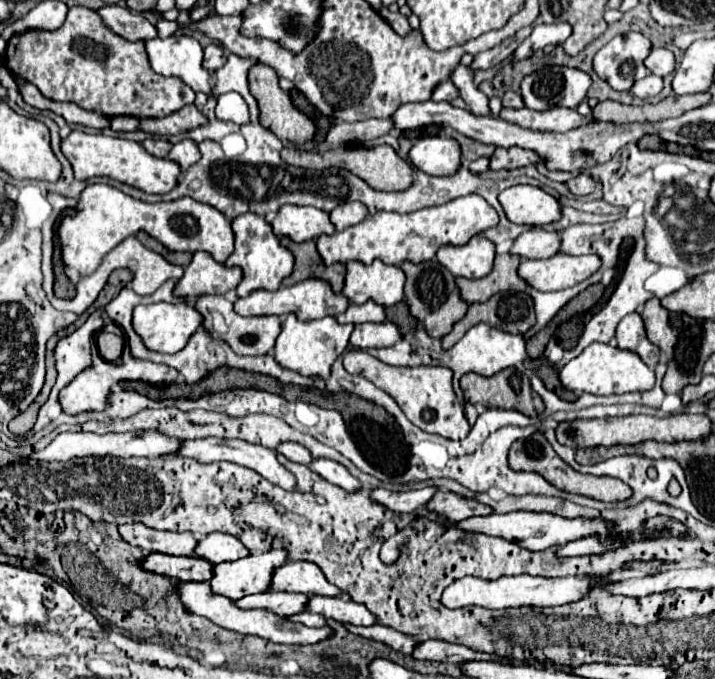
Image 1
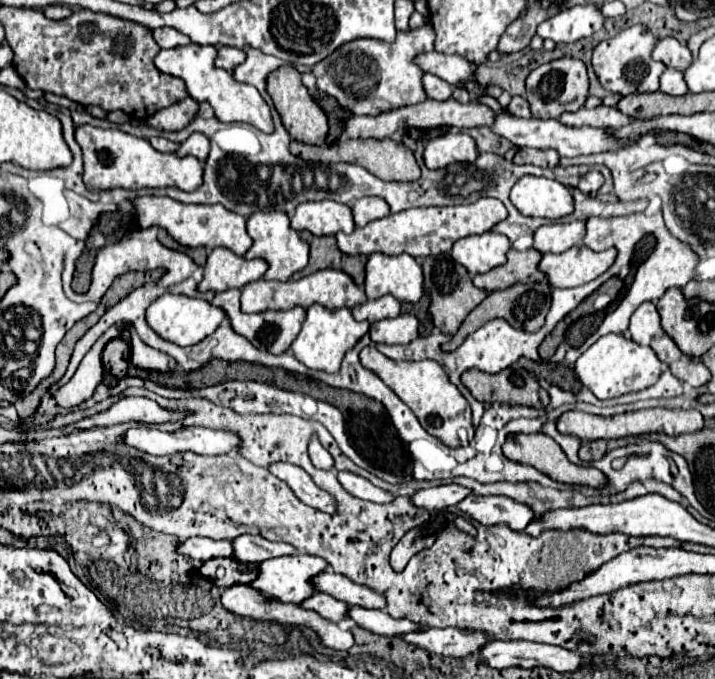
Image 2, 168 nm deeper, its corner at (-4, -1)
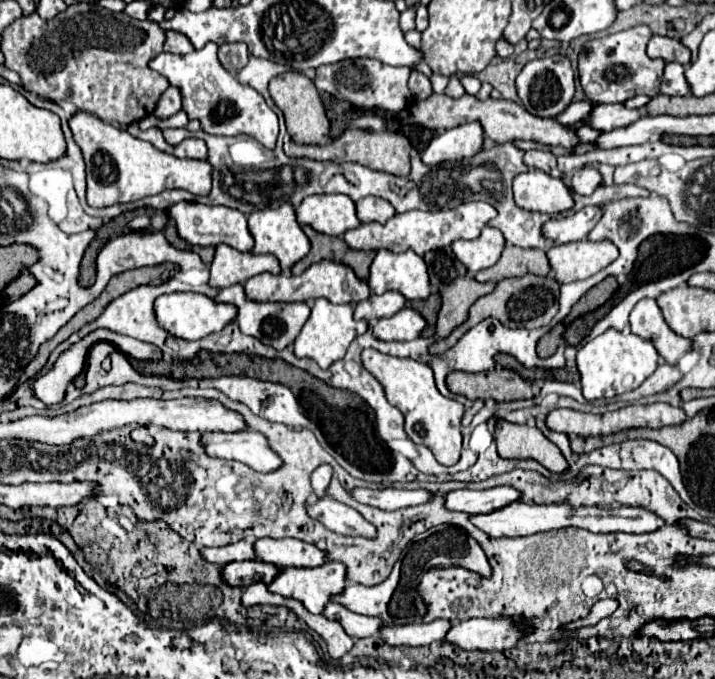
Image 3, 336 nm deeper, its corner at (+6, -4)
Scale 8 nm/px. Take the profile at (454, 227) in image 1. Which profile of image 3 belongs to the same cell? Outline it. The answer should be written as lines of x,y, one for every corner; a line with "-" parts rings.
485,201
463,203
463,205
459,205
455,209
447,209
447,211
407,211
407,213
393,215
385,225
363,223
361,227
347,231
343,235
343,241
347,243
349,249
355,249
355,251
387,249
393,253
403,253
403,251
411,249
417,255
425,255
427,251
443,249
457,239
477,239
481,229
493,217
497,217
497,211
495,211
495,207
491,207

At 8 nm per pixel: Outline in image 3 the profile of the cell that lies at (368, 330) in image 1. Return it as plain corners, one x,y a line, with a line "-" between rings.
403,307
389,319
379,319
373,327
373,337
381,341
411,341
419,337
425,327
425,319
411,307

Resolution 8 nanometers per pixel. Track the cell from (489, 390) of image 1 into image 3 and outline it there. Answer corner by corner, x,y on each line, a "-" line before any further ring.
495,367
485,373
449,373
447,387
455,395
467,399
495,399
495,401
517,401
533,399
540,393
536,381
523,379
511,369

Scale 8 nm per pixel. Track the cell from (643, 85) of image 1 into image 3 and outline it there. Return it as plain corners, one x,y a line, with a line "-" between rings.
667,63
659,91
661,91
663,95
689,95
689,85
687,85
687,81
685,81
683,71
685,71
683,65

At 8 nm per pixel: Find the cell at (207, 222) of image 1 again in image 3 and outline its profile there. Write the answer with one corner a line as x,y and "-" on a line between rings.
179,201
167,207
167,215
175,223
179,237
191,245
215,247
225,243
237,251
251,251
253,247
253,237
249,237
249,231
247,231
247,217
237,209
229,209
223,205
199,205
199,203

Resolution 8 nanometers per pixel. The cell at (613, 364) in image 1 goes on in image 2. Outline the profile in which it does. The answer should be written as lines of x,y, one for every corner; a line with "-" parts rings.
607,334
599,338
587,352
575,362
575,372
583,386
587,386
599,400
615,398
627,392
645,390
653,386
663,370
661,360
651,350
651,346
641,346
623,334

